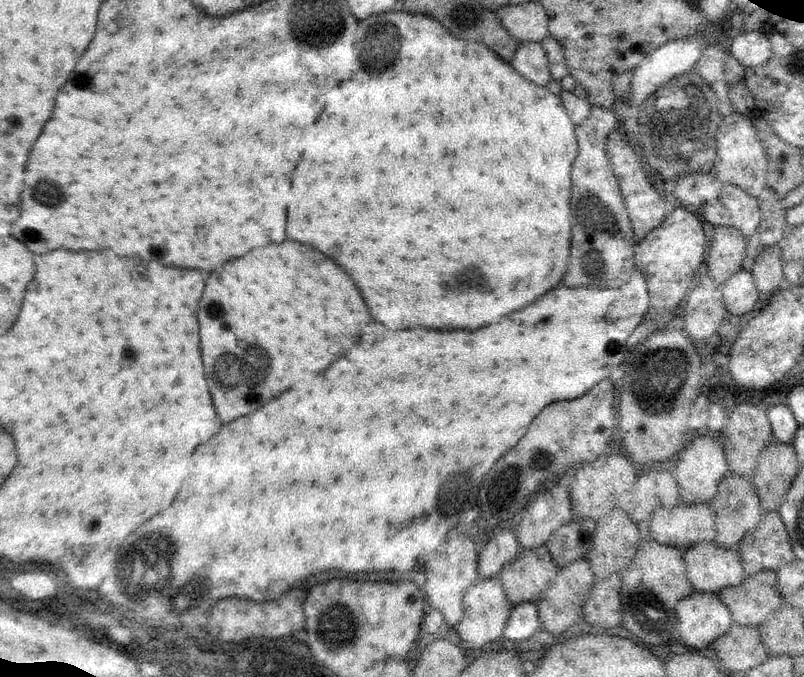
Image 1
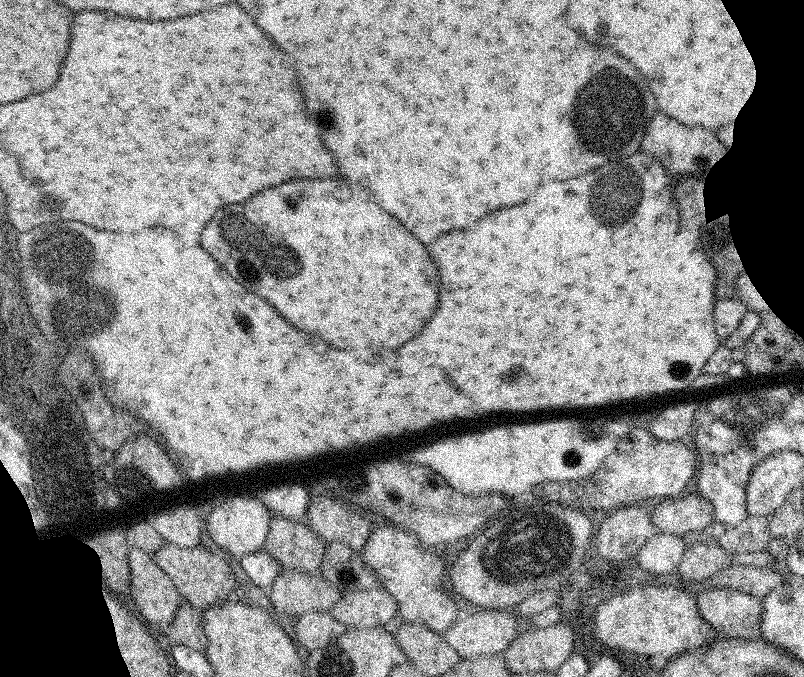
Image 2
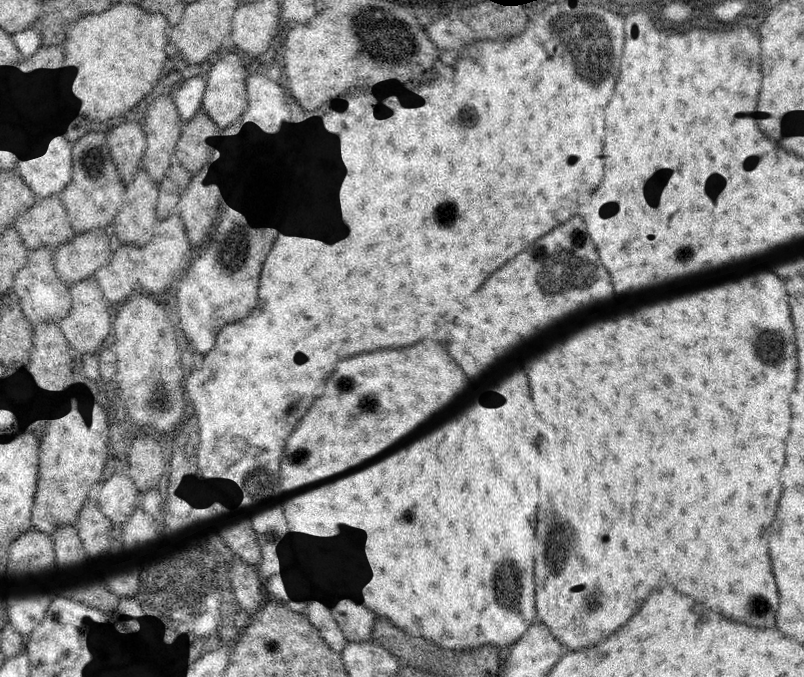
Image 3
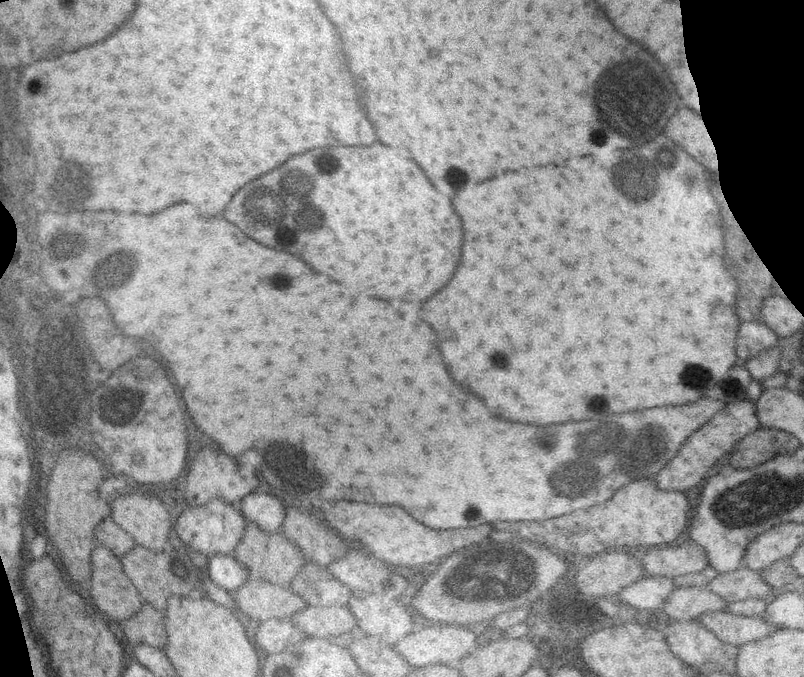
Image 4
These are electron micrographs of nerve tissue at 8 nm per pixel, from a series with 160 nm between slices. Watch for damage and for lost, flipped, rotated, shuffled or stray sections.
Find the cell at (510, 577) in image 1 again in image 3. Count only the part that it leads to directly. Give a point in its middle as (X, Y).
(197, 143)

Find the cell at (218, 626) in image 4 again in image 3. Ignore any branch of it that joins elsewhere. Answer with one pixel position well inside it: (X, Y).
(112, 61)

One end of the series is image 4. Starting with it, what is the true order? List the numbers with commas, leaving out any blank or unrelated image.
4, 2, 1, 3

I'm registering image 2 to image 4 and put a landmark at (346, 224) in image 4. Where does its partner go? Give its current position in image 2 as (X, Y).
(321, 266)

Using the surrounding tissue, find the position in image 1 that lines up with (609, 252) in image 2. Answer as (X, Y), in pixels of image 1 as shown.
(410, 83)

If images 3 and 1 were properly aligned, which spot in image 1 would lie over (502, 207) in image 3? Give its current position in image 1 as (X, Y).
(291, 449)

